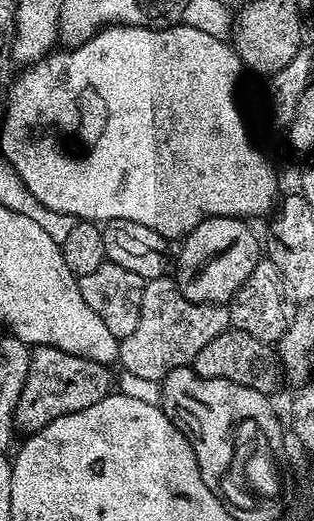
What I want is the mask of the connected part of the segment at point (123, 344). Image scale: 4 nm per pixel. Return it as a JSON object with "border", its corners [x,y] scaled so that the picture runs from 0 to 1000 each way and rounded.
{"border":[[[554,534],[471,536],[449,562],[449,608],[436,631],[382,656],[373,697],[424,726],[503,737],[557,706],[618,699],[627,678],[640,678],[678,647],[732,628],[736,601],[720,587],[602,578]]]}

